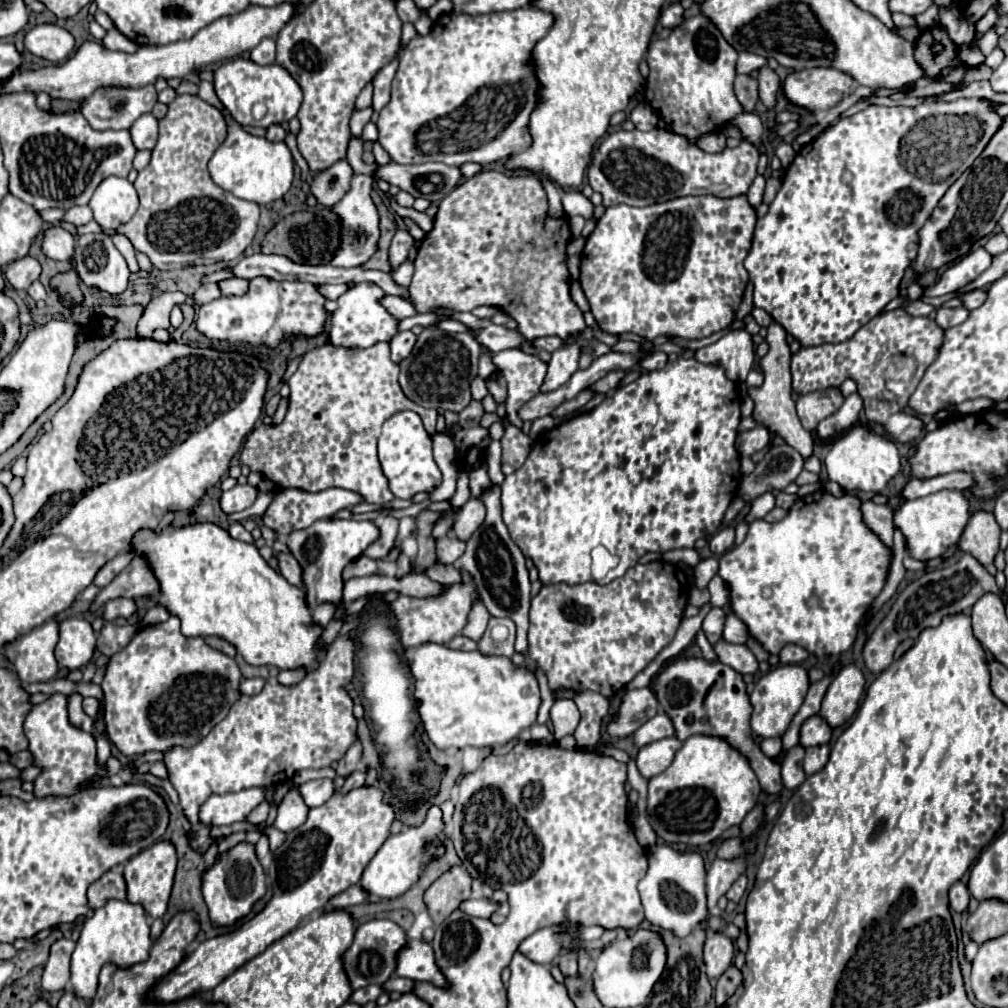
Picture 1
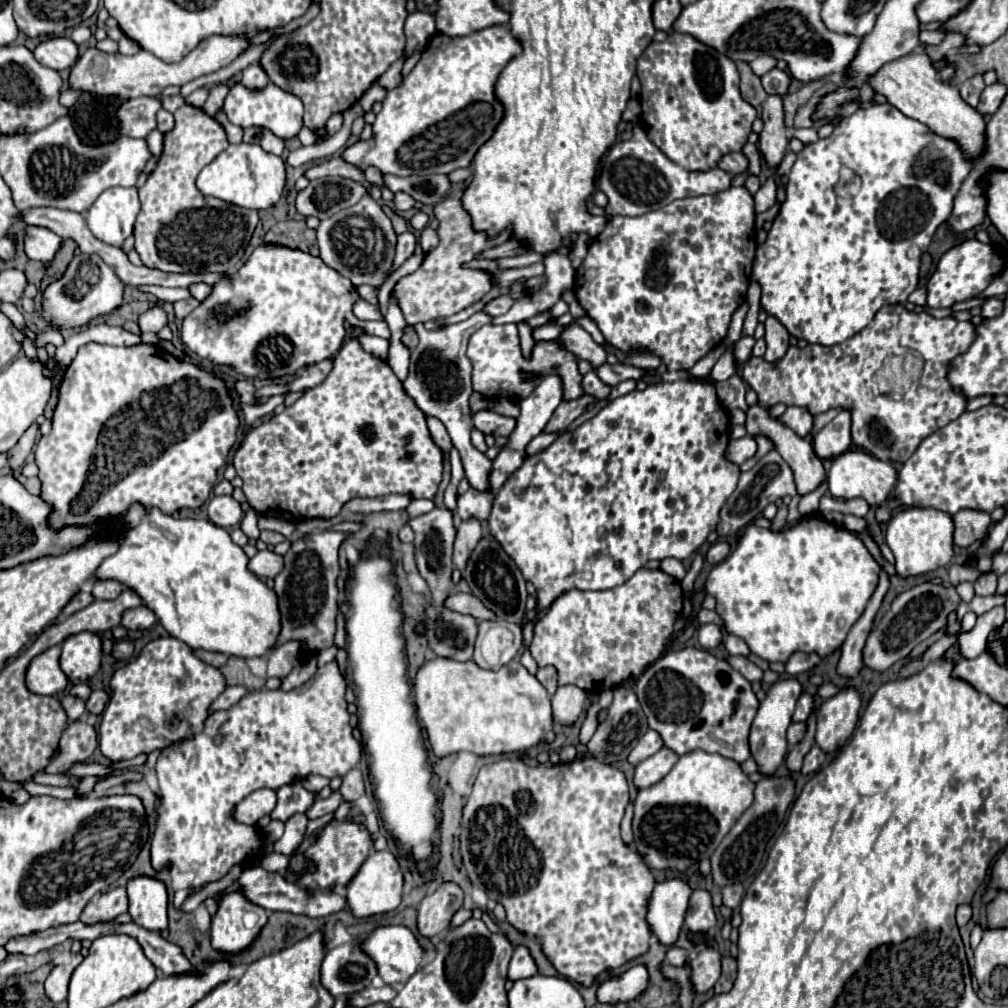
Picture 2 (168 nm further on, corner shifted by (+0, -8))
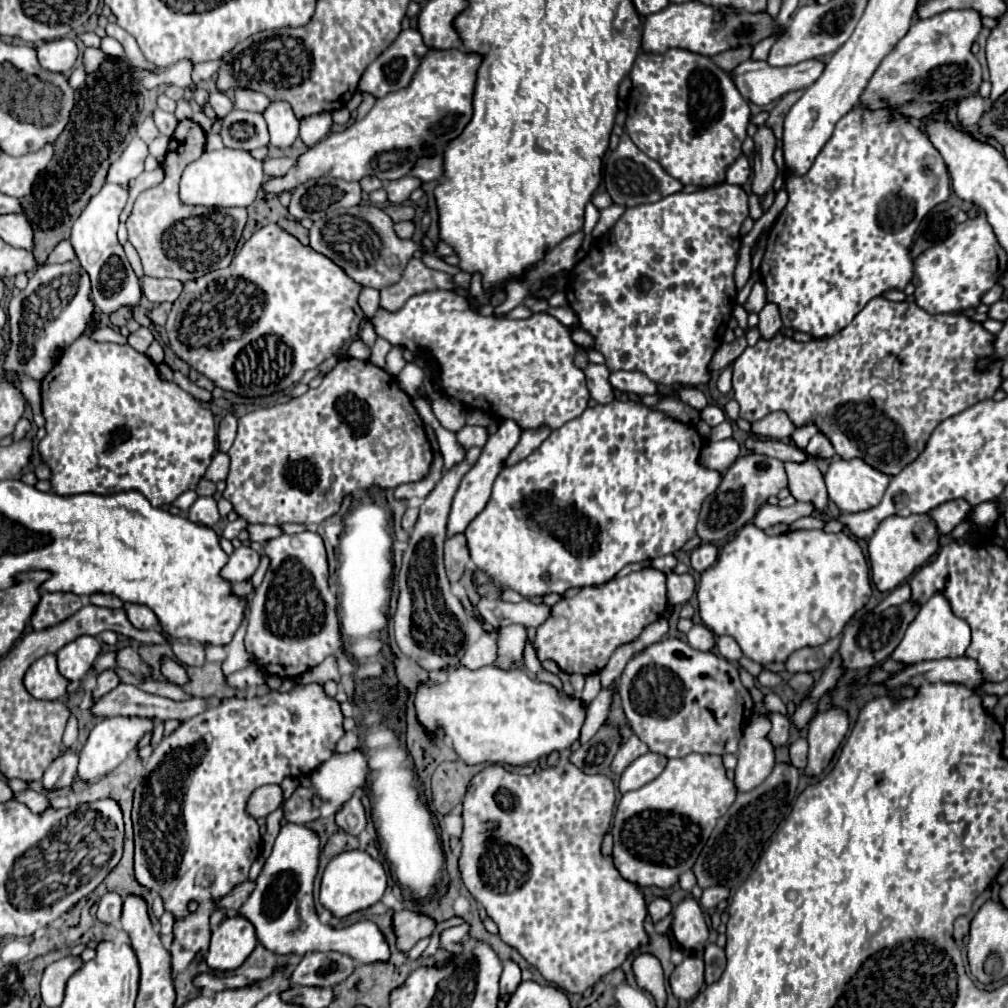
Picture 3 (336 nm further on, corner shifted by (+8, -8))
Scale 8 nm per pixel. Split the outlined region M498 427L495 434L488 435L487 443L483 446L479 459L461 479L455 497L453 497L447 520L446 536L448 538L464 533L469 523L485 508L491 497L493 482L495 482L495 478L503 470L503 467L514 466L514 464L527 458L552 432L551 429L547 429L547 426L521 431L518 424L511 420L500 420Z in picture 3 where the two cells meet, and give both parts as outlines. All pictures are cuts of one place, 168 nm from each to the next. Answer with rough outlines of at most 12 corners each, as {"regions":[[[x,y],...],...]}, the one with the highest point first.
{"regions":[[[500,420],[461,479],[448,538],[464,533],[485,508],[493,482],[522,431]],[[547,426],[522,431],[503,466],[527,458],[549,437]]]}

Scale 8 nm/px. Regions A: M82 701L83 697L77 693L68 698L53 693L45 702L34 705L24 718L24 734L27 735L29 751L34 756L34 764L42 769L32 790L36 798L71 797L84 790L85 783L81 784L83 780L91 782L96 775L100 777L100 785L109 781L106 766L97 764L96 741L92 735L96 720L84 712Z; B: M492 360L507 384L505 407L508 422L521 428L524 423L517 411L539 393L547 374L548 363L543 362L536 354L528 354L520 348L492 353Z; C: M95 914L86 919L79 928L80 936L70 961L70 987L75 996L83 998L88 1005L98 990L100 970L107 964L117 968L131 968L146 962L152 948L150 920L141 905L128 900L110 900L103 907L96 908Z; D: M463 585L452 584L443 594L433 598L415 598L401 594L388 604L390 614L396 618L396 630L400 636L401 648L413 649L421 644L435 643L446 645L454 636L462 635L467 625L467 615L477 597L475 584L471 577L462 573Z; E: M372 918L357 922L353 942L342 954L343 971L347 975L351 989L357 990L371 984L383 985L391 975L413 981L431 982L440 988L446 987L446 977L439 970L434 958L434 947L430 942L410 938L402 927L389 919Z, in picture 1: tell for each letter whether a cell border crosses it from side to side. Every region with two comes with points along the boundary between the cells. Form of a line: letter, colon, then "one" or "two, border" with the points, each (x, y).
A: two, border (68, 698), (68, 719), (76, 727), (91, 733)
B: one
C: one
D: one
E: two, border (406, 935), (405, 943), (397, 951), (394, 974)

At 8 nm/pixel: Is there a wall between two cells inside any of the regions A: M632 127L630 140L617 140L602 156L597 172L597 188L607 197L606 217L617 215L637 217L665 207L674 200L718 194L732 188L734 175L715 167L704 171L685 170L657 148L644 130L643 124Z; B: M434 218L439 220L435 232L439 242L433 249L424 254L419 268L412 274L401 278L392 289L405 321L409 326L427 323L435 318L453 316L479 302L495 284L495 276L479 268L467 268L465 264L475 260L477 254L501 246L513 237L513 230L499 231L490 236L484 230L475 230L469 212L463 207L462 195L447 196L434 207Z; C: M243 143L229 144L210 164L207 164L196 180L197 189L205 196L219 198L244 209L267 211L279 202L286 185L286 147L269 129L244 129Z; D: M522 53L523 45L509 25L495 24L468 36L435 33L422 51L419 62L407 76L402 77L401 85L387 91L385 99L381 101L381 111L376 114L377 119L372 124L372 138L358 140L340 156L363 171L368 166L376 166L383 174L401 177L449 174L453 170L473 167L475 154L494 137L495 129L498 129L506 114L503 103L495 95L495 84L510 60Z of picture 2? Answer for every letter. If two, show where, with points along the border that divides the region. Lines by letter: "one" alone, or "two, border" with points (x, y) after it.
A: one
B: one
C: two, border (243, 143), (258, 144), (266, 151), (283, 156)
D: one

